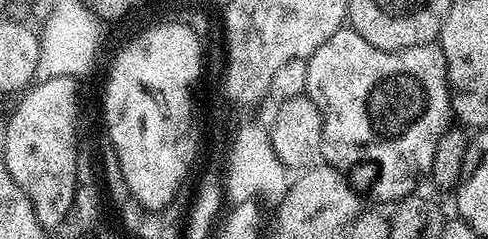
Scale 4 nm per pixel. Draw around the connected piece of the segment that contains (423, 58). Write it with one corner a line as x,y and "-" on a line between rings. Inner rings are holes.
343,27
308,58
306,66
308,87
305,96
311,97
316,107
320,107
324,123
322,161
335,170
345,171
354,183
371,177
374,182
370,185
370,193
378,201
397,203
403,197
411,196
417,190
414,188
418,180
429,174
436,145
452,125
452,94
441,44
384,51
372,47
372,43
363,39
356,30

